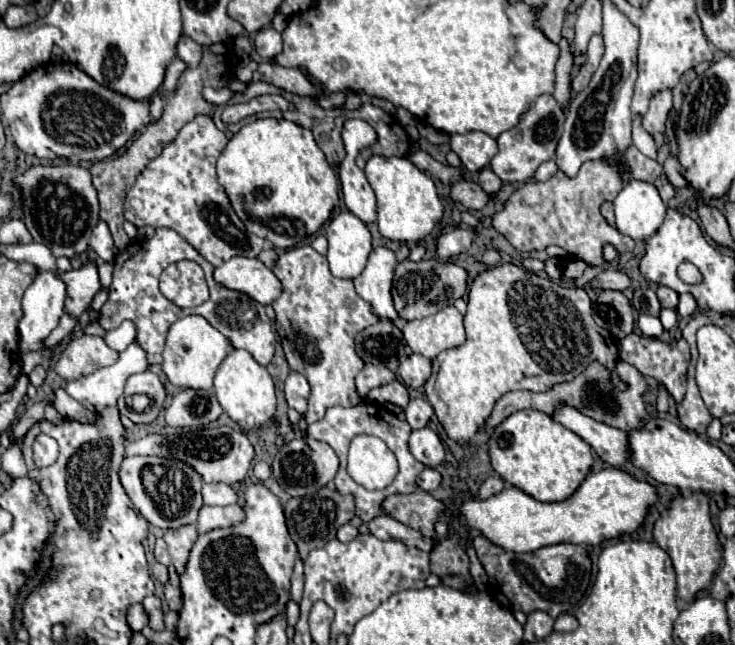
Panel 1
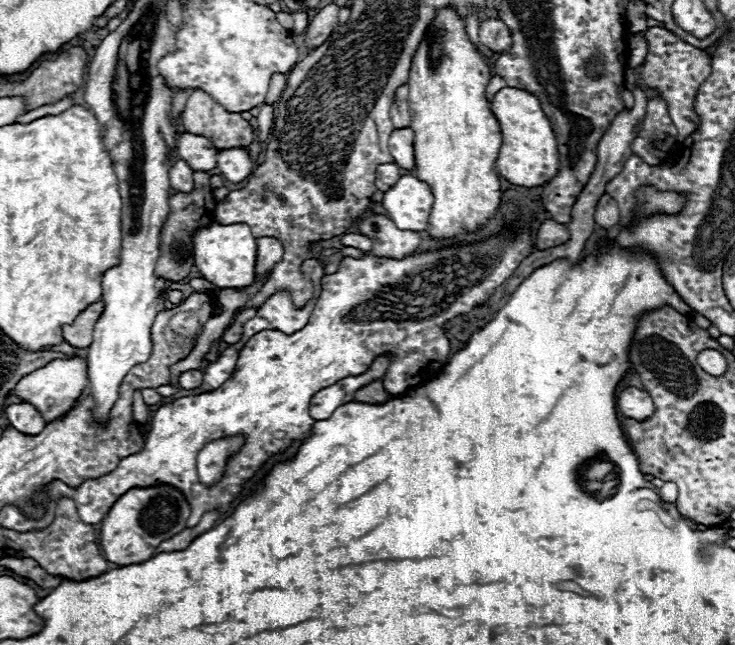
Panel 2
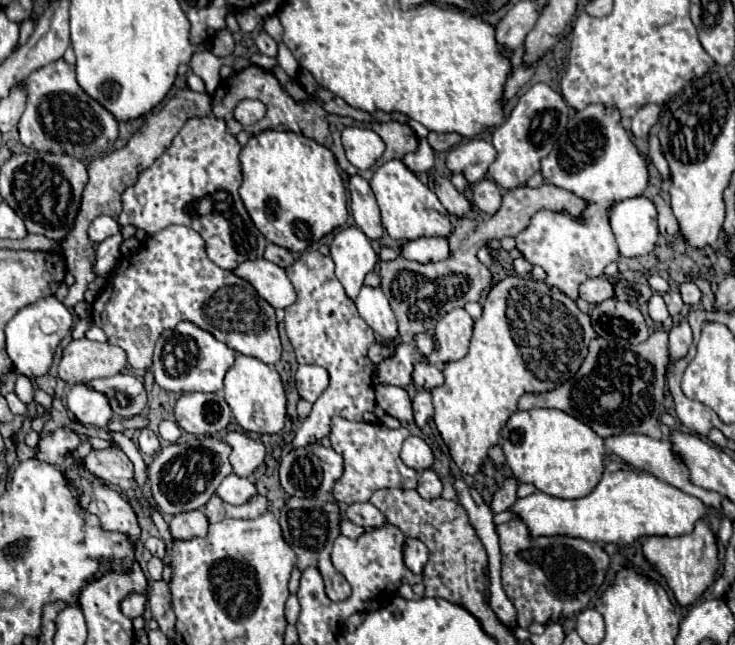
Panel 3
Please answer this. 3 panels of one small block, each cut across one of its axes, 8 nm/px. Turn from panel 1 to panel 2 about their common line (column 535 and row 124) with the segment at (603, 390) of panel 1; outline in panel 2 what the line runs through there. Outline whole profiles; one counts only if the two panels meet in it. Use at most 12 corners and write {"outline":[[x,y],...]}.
{"outline":[[408,86],[396,90],[390,106],[394,128],[410,126]]}

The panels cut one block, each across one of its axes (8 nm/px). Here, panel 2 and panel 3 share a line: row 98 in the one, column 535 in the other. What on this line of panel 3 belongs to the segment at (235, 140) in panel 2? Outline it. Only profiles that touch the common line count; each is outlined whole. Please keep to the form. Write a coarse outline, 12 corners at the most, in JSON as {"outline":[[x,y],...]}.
{"outline":[[518,186],[482,222],[460,218],[448,260],[380,262],[402,342],[430,332],[490,286],[476,258],[538,210],[574,218],[590,202]]}

